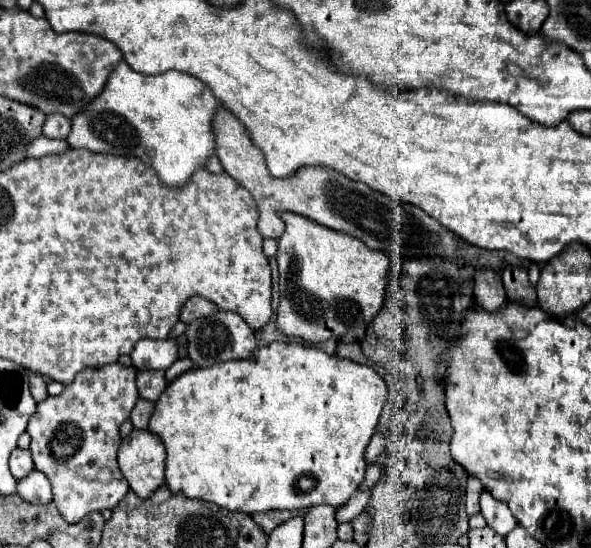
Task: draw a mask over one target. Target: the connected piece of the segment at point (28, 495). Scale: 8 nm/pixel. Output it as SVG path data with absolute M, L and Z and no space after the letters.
M32 470L28 476L20 478L16 482L16 488L18 488L18 496L24 502L30 502L30 504L48 504L48 502L52 502L50 482L38 470Z

